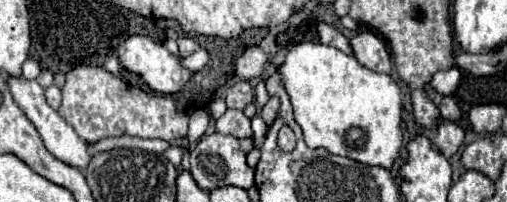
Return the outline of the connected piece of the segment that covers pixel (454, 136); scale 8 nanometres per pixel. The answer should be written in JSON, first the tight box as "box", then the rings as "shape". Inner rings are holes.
{"box":[434,120,465,158],"shape":[[[444,120],[438,130],[436,130],[436,136],[434,136],[434,144],[436,148],[446,156],[450,158],[452,154],[458,152],[458,148],[462,146],[464,142],[465,130],[462,130],[461,126],[454,124],[452,120]]]}

